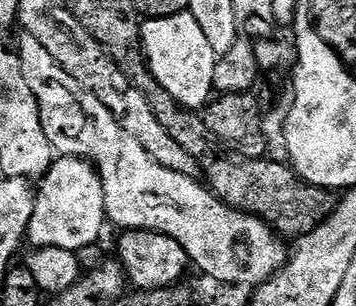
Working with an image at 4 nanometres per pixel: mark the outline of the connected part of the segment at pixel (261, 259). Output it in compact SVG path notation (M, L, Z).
M25 35L22 38L19 54L23 73L27 77L27 85L31 85L31 93L35 93L37 103L41 107L41 124L47 133L47 141L54 152L61 157L88 159L97 169L101 177L101 184L105 189L105 214L108 222L120 229L131 231L145 230L166 234L174 238L186 250L190 264L198 267L205 275L210 275L217 285L249 283L260 285L273 278L287 262L286 240L278 236L270 224L255 215L248 215L246 211L237 211L222 203L204 182L194 176L184 175L178 171L167 169L159 165L139 145L139 141L131 133L121 128L121 121L112 115L71 73L67 73L57 64L55 57L35 41L35 37Z

